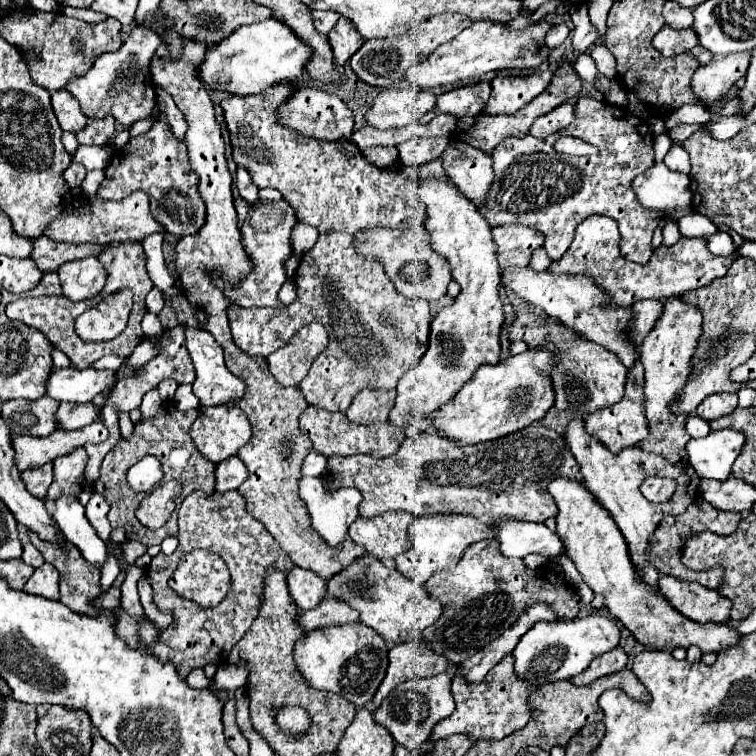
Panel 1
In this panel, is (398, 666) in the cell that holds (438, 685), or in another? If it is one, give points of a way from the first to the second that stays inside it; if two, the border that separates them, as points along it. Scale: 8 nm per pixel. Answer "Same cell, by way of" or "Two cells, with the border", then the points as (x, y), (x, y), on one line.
Two cells, with the border (374, 715), (378, 707), (383, 703), (383, 700), (399, 684), (410, 679), (433, 677), (441, 672), (449, 672)

